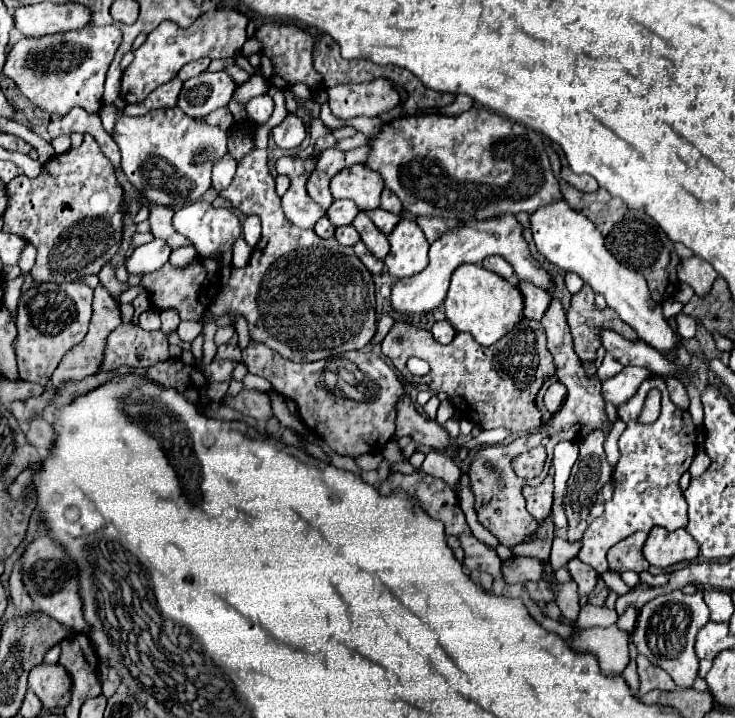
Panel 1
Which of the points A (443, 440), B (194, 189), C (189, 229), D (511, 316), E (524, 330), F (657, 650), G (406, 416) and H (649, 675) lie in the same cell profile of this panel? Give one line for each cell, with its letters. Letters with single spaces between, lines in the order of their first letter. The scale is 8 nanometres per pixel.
A G
B
C
D
E
F
H

